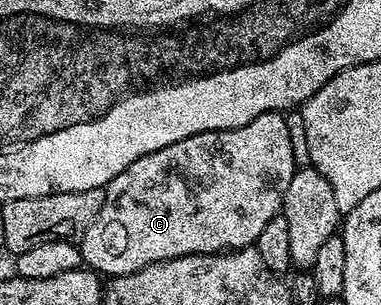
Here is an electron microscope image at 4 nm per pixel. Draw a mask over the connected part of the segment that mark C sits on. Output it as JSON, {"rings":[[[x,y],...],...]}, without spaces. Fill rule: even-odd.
{"rings":[[[280,111],[263,113],[259,117],[255,117],[255,121],[251,121],[242,127],[227,129],[226,131],[199,133],[195,137],[175,141],[175,145],[167,145],[167,149],[155,149],[155,153],[147,153],[147,157],[139,157],[139,161],[127,165],[127,169],[123,169],[123,173],[119,173],[119,177],[112,179],[109,186],[105,188],[103,209],[99,209],[99,217],[95,217],[95,221],[91,221],[87,233],[79,241],[84,266],[88,270],[96,271],[98,276],[101,277],[130,275],[147,265],[167,261],[171,257],[217,255],[221,251],[238,251],[244,247],[254,246],[259,233],[263,233],[263,229],[267,229],[267,221],[271,221],[271,217],[281,214],[283,193],[287,193],[287,185],[291,185],[291,177],[297,168],[297,162],[291,153],[291,137],[287,129],[287,121],[285,115]]]}

